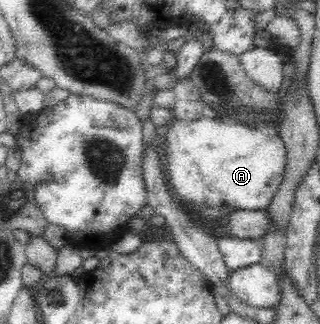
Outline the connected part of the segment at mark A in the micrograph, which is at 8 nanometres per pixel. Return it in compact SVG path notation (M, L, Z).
M206 114L202 118L187 122L173 119L172 126L164 137L167 165L166 181L177 200L194 202L210 207L228 206L232 210L260 210L266 208L280 184L286 166L286 145L278 132L258 127L251 127L238 121L218 119Z

